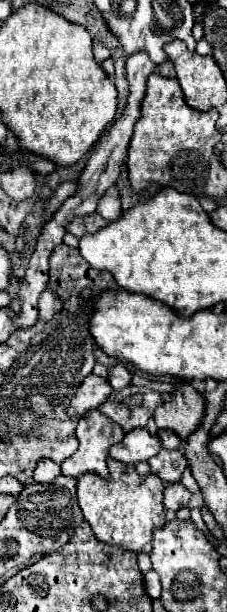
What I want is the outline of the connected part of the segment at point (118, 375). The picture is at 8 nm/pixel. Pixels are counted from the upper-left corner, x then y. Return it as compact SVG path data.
M123 364L109 368L109 384L113 386L113 390L123 390L129 382L131 382L131 372Z

